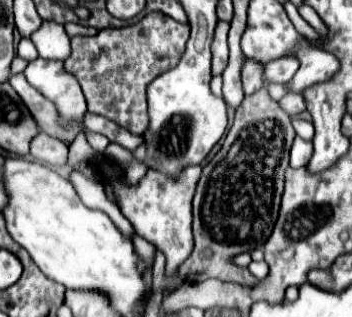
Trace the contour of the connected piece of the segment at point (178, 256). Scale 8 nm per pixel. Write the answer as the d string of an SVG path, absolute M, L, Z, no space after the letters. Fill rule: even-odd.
M105 161L101 165L101 177L111 177L115 183L115 197L117 203L123 211L123 215L129 219L129 223L133 225L133 229L145 237L149 243L153 243L155 247L159 247L165 257L167 257L167 279L165 279L165 287L169 287L169 291L177 289L183 281L177 277L177 269L179 265L189 257L191 249L193 249L193 235L191 235L191 199L195 193L195 185L199 181L201 175L201 167L187 167L181 173L181 179L173 181L167 175L161 175L157 171L147 171L147 175L139 181L137 187L125 187L121 183L121 173L117 171L117 165L113 161Z

